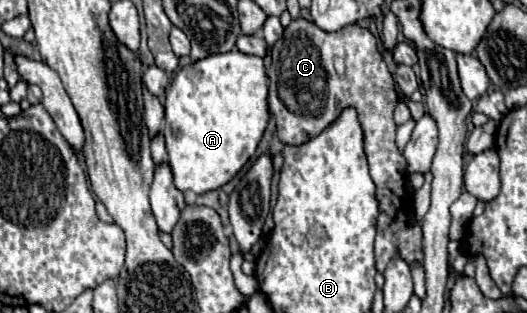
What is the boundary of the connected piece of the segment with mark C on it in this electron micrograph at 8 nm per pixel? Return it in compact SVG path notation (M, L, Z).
M292 20L292 24L284 30L284 36L272 46L272 68L268 70L268 78L270 78L270 96L268 96L268 104L270 104L270 112L274 114L276 118L276 126L278 126L278 136L280 136L280 142L282 144L292 144L292 146L298 146L298 144L304 144L310 140L312 134L320 134L322 130L326 130L330 124L334 124L338 120L338 116L346 110L346 108L356 108L356 114L358 114L358 122L362 126L362 134L364 134L364 152L366 152L366 158L368 158L368 166L370 166L370 176L376 184L376 200L378 200L378 208L380 208L380 214L378 214L378 224L376 224L376 270L378 272L384 272L386 270L386 264L394 258L394 256L400 256L408 266L414 266L414 264L422 264L422 222L414 218L414 212L412 212L412 194L406 186L406 160L402 156L402 152L398 150L394 138L396 138L396 124L394 124L394 118L392 118L392 112L398 104L398 90L396 90L396 82L392 78L392 74L388 72L378 48L376 48L376 38L370 34L368 28L360 28L358 24L354 26L346 26L338 32L324 32L320 30L314 22L308 22L308 20Z

